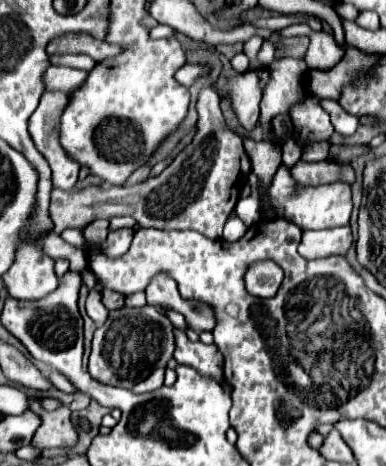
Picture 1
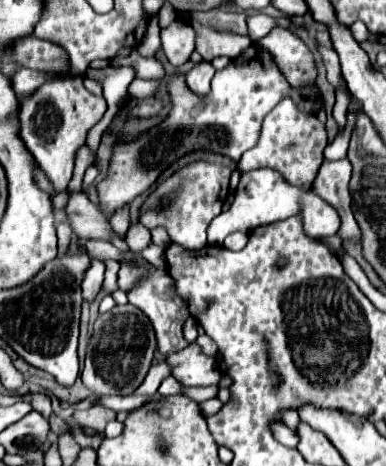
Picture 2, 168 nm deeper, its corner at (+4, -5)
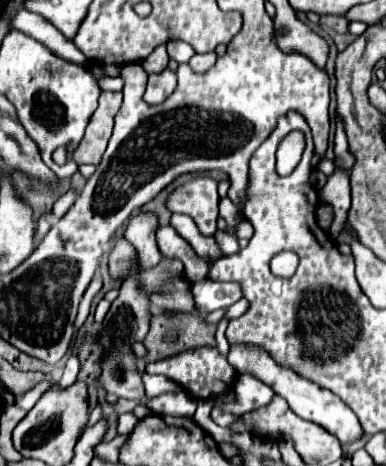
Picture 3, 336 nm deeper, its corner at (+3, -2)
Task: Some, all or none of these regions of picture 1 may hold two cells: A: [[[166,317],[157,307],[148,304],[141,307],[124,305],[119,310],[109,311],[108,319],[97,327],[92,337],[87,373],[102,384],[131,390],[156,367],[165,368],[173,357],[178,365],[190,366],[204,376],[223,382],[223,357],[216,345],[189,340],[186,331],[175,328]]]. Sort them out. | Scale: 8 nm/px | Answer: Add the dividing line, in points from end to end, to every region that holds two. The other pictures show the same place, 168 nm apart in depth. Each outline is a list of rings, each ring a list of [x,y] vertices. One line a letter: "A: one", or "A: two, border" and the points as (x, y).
A: two, border (174, 327), (172, 330), (174, 339), (173, 356)

